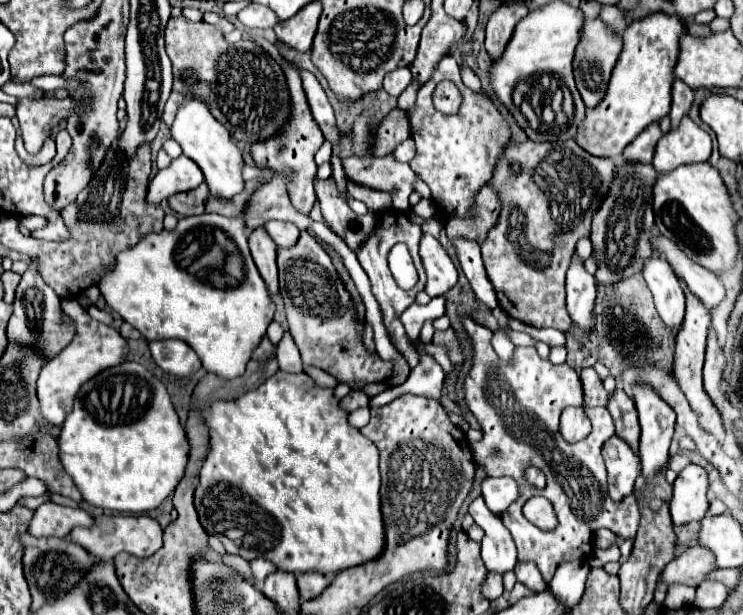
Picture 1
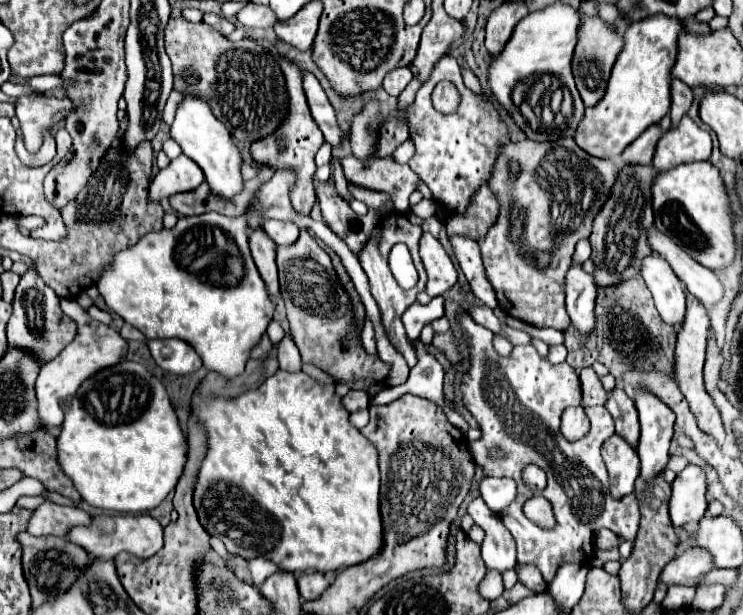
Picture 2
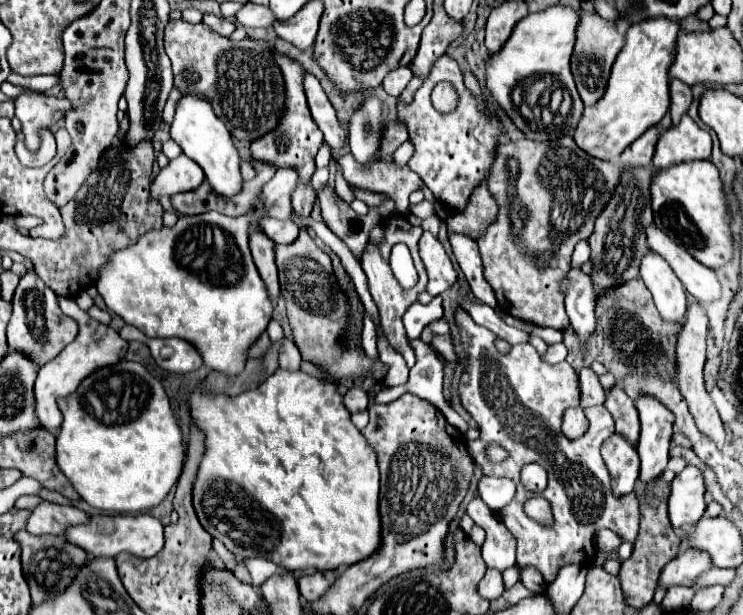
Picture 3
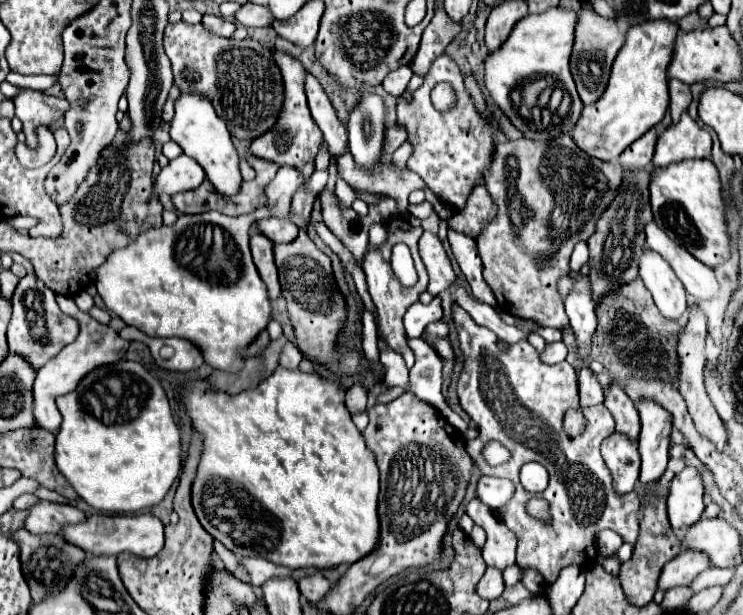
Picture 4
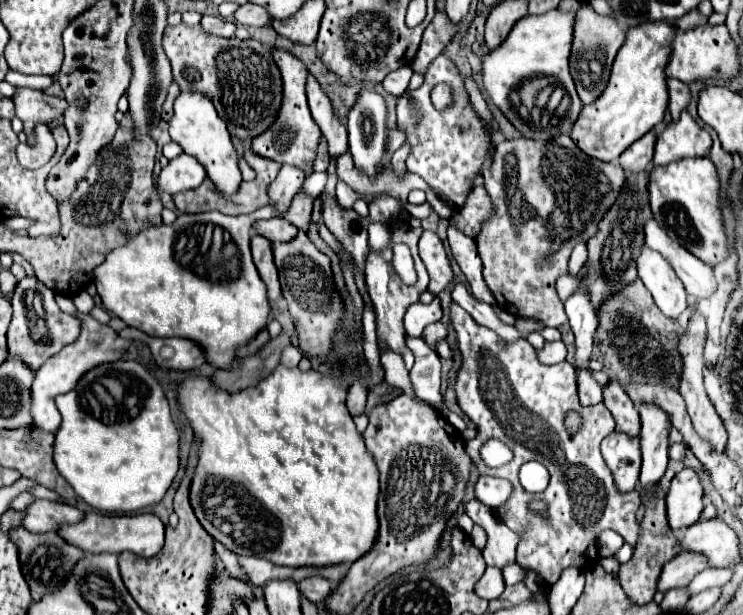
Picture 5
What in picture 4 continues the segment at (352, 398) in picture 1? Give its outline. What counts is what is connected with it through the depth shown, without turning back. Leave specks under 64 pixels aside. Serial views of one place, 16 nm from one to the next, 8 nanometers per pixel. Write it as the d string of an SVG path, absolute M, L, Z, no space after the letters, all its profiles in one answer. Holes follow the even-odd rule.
M354 382L348 388L348 392L346 392L344 404L346 404L346 408L348 408L350 414L358 414L358 412L364 412L366 410L366 400L368 400L366 388L360 382Z

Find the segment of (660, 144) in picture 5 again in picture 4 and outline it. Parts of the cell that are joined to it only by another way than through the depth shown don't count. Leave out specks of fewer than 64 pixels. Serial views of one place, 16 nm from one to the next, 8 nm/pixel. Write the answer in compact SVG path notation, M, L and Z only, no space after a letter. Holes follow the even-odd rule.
M688 112L682 114L678 124L668 126L656 144L654 152L654 166L666 168L672 162L680 160L694 160L694 158L708 158L712 148L712 138L706 130L702 130Z

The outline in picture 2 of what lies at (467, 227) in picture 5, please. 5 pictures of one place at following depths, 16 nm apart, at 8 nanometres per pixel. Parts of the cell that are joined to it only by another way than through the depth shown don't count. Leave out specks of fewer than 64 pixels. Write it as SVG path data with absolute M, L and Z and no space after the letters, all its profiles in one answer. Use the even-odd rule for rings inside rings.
M486 184L476 192L472 206L466 216L450 216L446 220L446 228L450 234L460 234L470 240L480 240L484 232L492 226L492 218L500 212L500 204L496 204L496 196L486 188Z

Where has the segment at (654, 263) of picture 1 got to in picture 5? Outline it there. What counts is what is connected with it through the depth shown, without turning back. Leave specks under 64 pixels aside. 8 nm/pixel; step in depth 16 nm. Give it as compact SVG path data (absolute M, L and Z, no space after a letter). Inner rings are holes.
M646 246L642 248L638 258L638 274L664 316L678 318L686 310L684 284L658 252L652 252Z

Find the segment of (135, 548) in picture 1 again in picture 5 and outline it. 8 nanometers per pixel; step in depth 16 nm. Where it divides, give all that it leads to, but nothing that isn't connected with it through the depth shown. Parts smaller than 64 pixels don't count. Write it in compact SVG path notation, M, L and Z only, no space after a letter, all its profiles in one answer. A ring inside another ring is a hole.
M86 514L86 518L78 524L66 524L60 528L60 536L68 540L68 544L76 544L84 552L104 554L114 552L120 554L124 550L134 552L136 556L150 558L160 552L164 546L164 524L154 514L130 514L130 516L104 516L104 514ZM98 520L98 532L96 532Z

